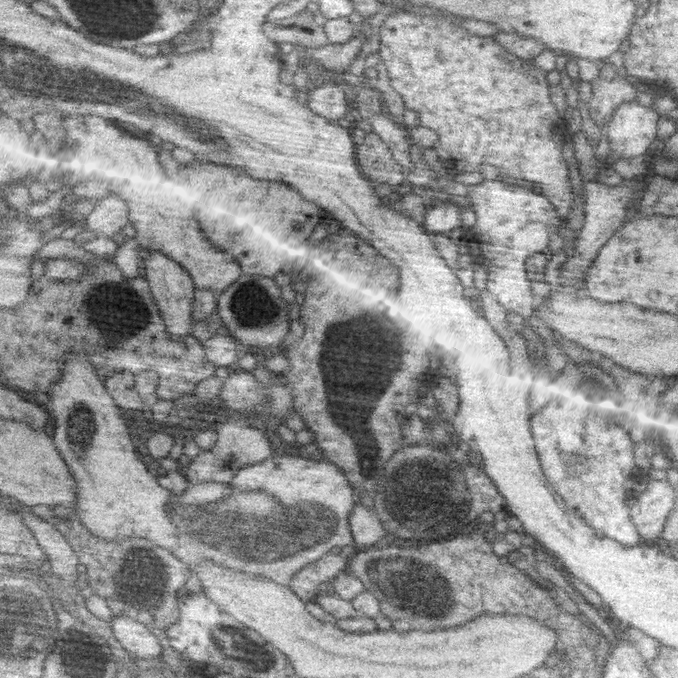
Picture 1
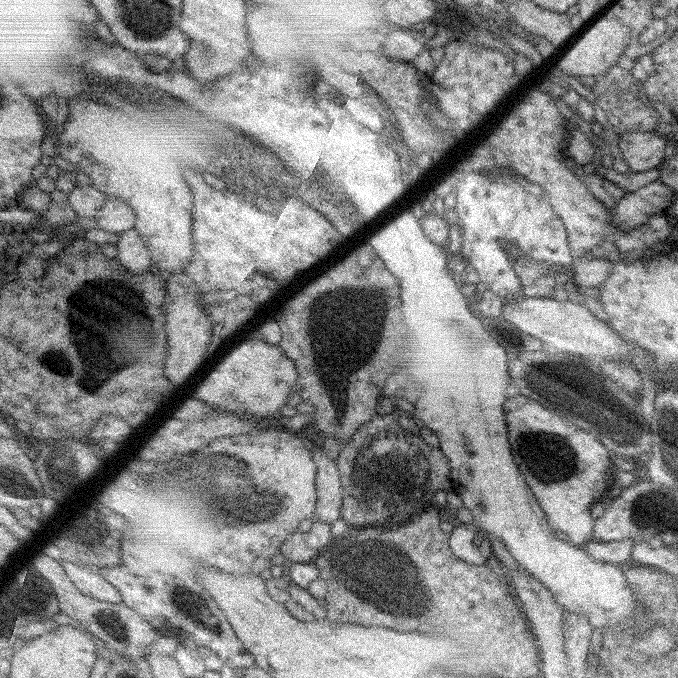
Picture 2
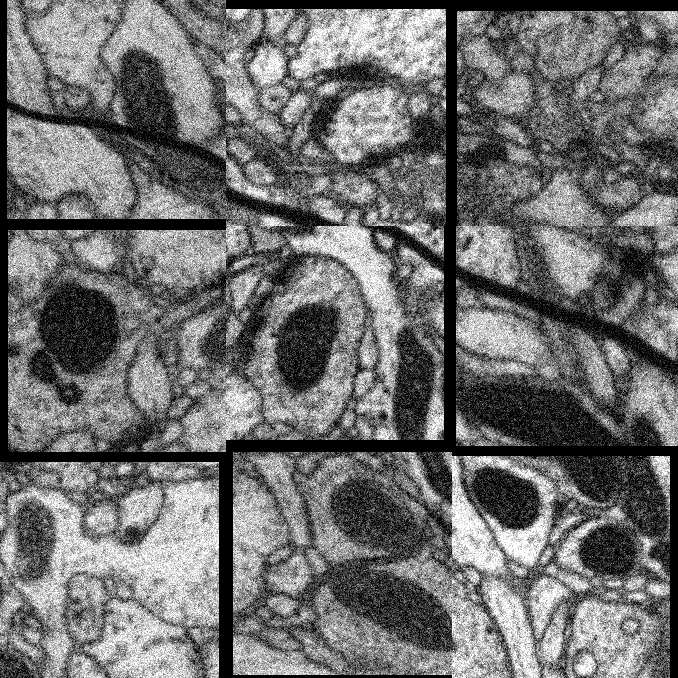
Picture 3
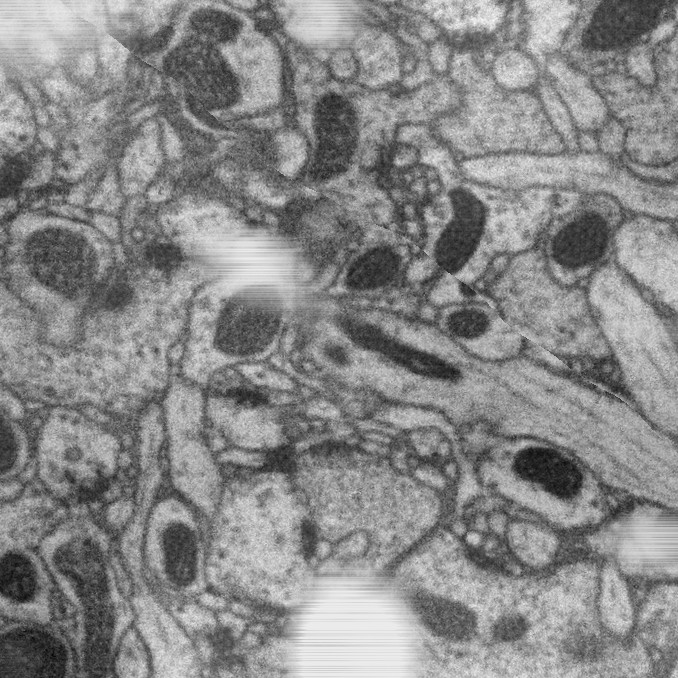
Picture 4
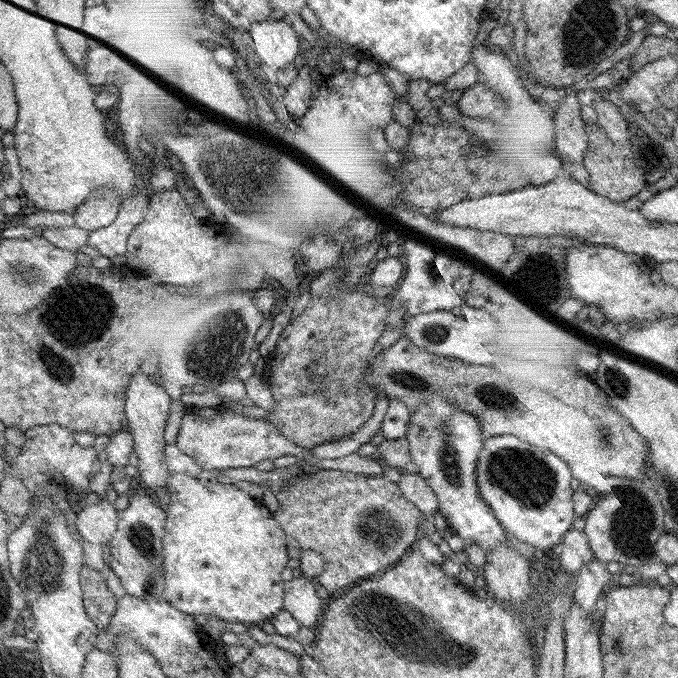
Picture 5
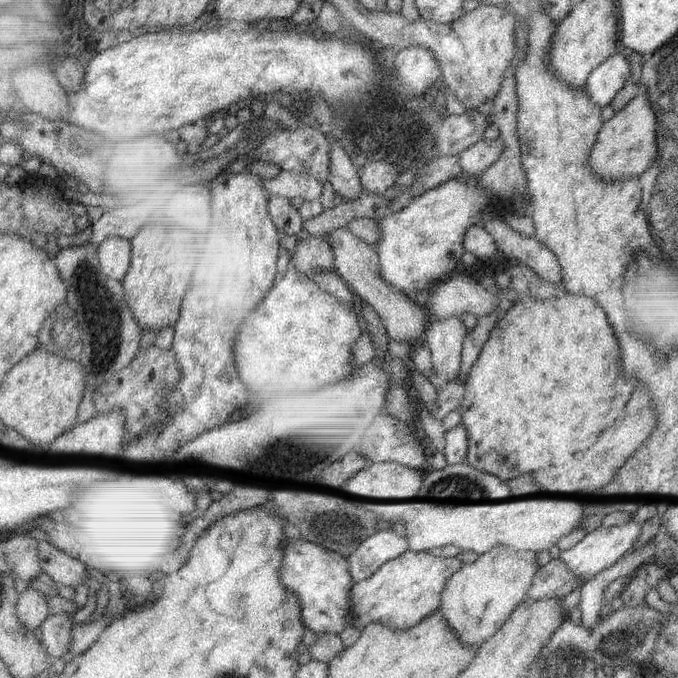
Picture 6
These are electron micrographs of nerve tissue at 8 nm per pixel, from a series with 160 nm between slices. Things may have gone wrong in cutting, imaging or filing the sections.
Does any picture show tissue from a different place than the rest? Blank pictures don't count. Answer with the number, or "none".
6

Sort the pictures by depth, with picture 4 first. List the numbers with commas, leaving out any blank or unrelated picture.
4, 5, 3, 2, 1

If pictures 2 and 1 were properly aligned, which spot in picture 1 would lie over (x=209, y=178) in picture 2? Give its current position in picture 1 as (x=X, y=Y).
(x=185, y=160)

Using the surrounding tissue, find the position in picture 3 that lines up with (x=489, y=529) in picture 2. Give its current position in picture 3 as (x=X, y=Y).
(x=472, y=572)

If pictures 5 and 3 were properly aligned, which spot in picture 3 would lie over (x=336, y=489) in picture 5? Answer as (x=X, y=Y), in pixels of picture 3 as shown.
(x=326, y=473)

